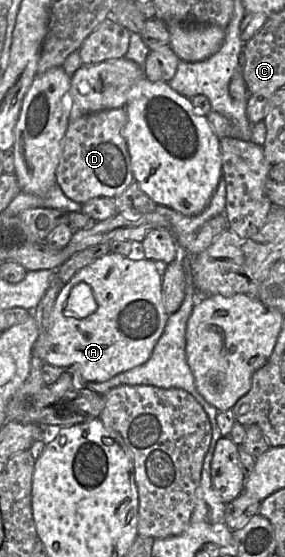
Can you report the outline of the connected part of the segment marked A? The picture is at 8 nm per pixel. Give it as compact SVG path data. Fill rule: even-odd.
M111 251L97 258L62 286L50 314L48 330L38 336L33 346L33 354L44 364L77 368L87 383L104 382L144 364L150 358L170 316L164 306L161 274L162 267L150 259L132 259ZM81 282L91 287L97 309L85 318L75 318L66 312L65 307L70 291Z

